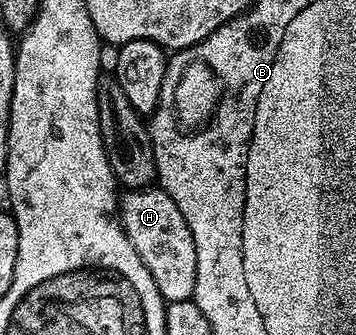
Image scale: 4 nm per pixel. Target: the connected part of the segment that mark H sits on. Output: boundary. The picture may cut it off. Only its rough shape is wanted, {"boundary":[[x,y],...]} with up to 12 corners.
{"boundary":[[159,186],[118,214],[165,304],[192,299],[194,237]]}

